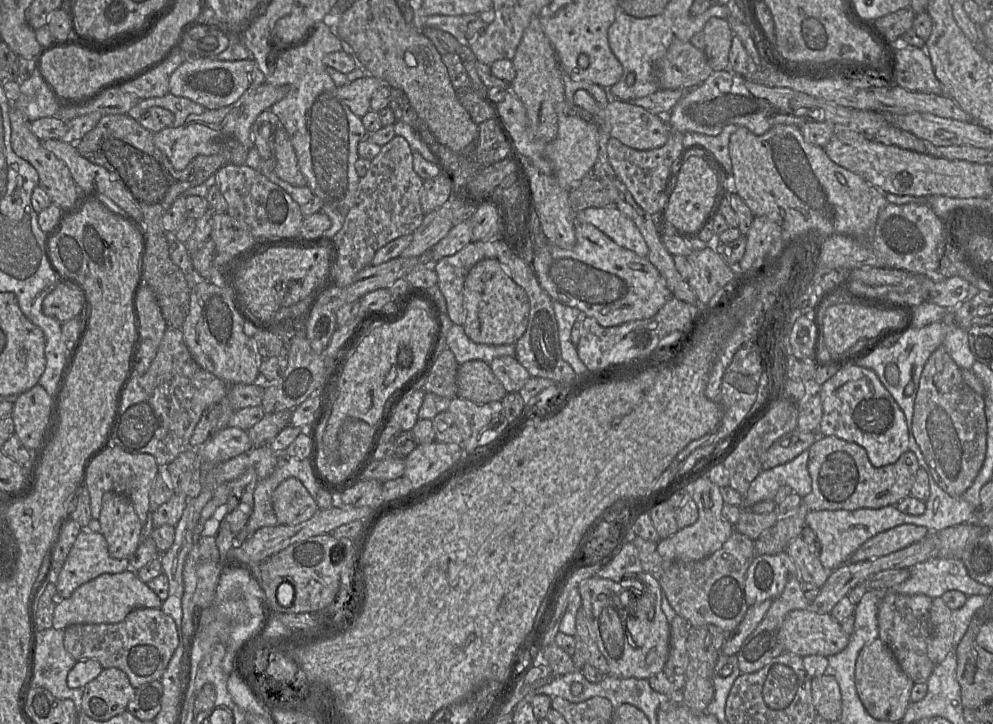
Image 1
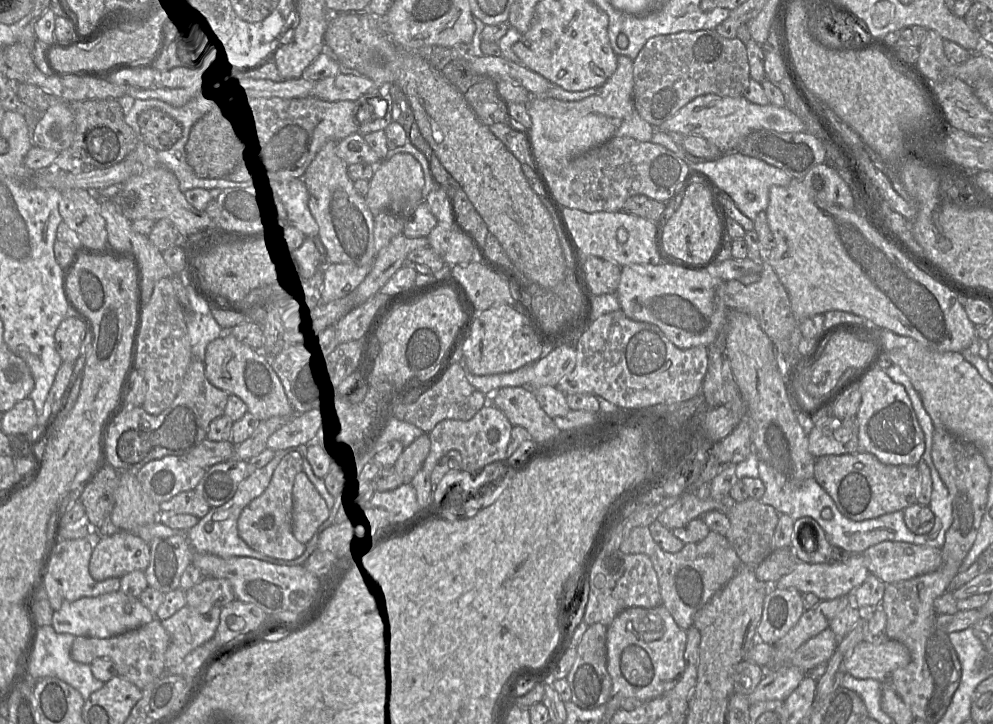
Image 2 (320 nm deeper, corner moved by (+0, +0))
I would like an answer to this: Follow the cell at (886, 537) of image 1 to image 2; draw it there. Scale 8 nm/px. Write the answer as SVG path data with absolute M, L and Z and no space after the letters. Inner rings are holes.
M852 554L845 562L830 561L821 564L809 564L796 562L793 568L782 576L774 587L779 589L796 589L800 593L813 593L820 601L833 600L841 596L852 595L852 592L860 586L870 575L862 554Z

